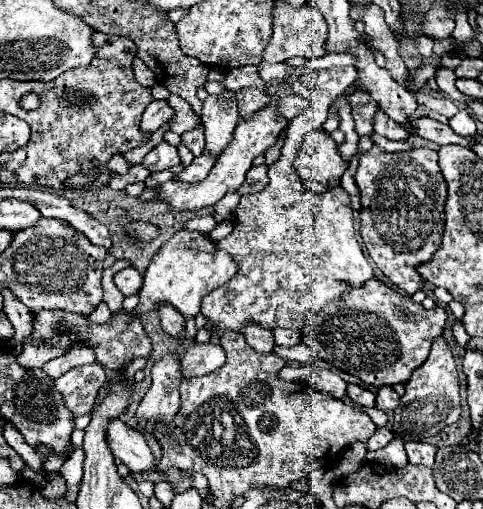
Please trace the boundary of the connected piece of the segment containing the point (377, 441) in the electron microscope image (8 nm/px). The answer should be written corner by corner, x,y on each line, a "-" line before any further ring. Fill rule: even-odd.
376,427
376,433
372,435
372,439
368,439
366,449
368,449
368,451
376,451
376,449
388,445
390,441
392,441
392,433
390,433
386,427

